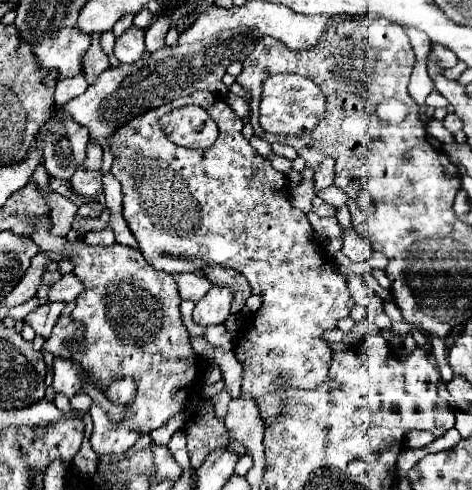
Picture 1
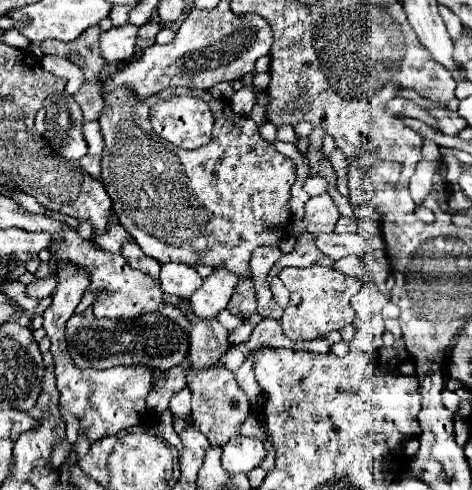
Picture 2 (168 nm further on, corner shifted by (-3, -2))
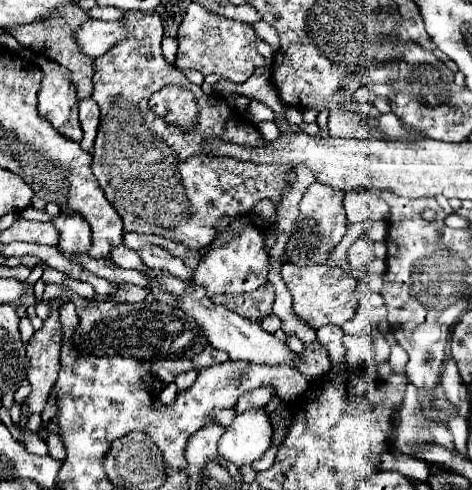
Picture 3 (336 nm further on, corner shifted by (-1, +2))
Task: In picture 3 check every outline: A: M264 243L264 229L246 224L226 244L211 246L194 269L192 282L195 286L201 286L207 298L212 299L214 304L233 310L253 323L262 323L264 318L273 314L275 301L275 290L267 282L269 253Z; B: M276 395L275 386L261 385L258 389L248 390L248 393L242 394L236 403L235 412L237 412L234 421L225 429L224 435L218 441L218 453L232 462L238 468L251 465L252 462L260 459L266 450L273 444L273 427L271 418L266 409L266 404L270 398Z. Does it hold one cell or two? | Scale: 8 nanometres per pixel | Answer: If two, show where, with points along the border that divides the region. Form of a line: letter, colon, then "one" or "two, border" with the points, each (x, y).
A: two, border (267, 282), (248, 292), (215, 293), (210, 298)
B: two, border (265, 405), (252, 407), (237, 413)

